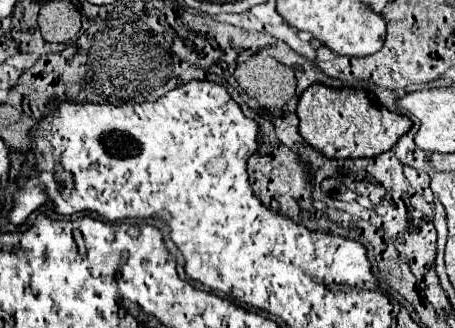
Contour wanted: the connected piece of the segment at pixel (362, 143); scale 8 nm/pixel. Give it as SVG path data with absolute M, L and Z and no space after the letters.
M312 84L298 100L300 136L328 158L372 158L390 150L396 140L410 130L412 120L404 114L386 110L368 92L356 88L330 88Z

